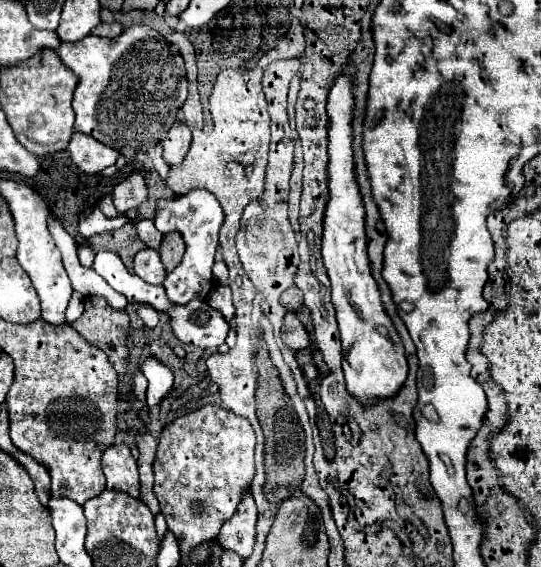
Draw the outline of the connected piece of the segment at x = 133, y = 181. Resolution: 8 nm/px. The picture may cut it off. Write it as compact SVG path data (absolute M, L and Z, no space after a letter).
M134 171L126 181L116 185L114 191L112 191L114 205L120 213L136 209L146 199L146 195L148 195L146 181L144 181L144 175L138 173L138 171Z

